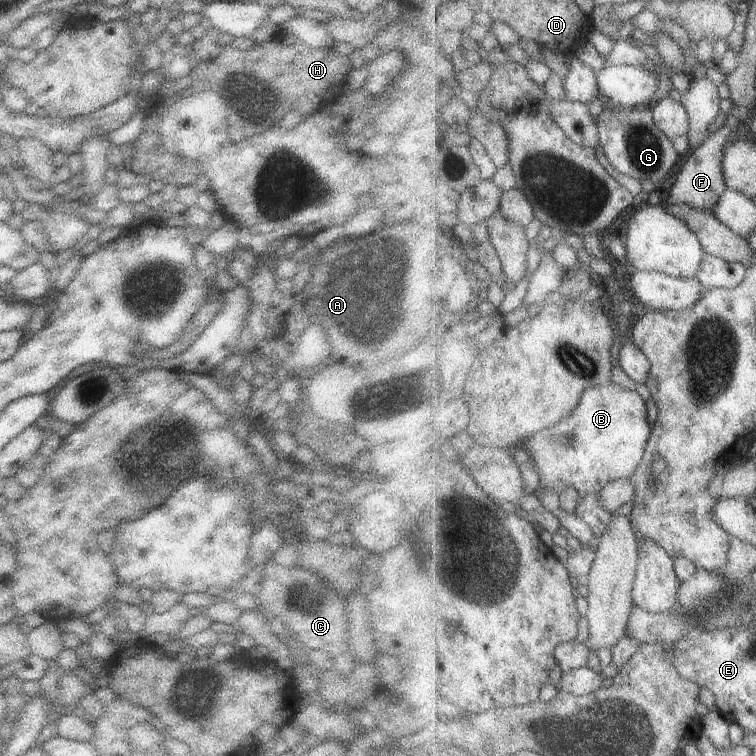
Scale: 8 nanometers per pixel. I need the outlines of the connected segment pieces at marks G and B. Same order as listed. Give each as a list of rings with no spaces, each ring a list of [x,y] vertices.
[[[651,106],[619,112],[605,109],[599,114],[596,123],[605,158],[624,175],[659,184],[679,160],[671,140],[655,122]]]
[[[611,382],[608,385],[589,387],[589,390],[583,394],[583,400],[579,402],[579,408],[575,408],[571,416],[561,420],[559,426],[555,424],[551,428],[545,428],[543,432],[537,432],[535,436],[531,436],[531,440],[527,440],[527,444],[522,446],[533,455],[537,472],[541,477],[540,490],[548,489],[559,495],[567,488],[574,488],[581,495],[585,492],[597,494],[610,482],[633,476],[646,455],[646,446],[652,428],[647,420],[647,404],[641,398],[641,394]]]

